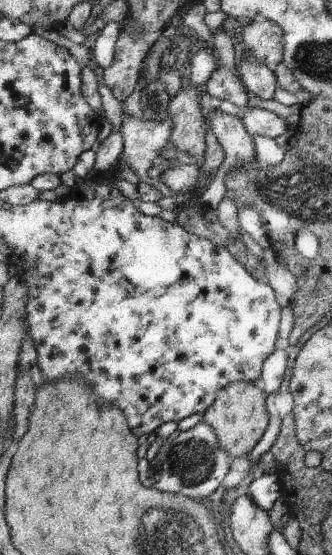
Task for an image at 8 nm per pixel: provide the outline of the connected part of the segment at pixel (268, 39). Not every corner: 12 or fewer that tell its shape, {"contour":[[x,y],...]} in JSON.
{"contour":[[254,20],[240,33],[260,64],[283,62],[283,30]]}

